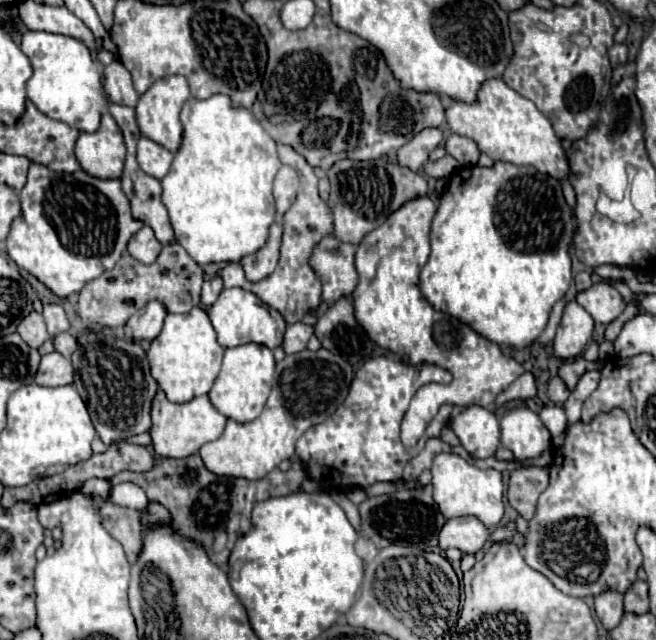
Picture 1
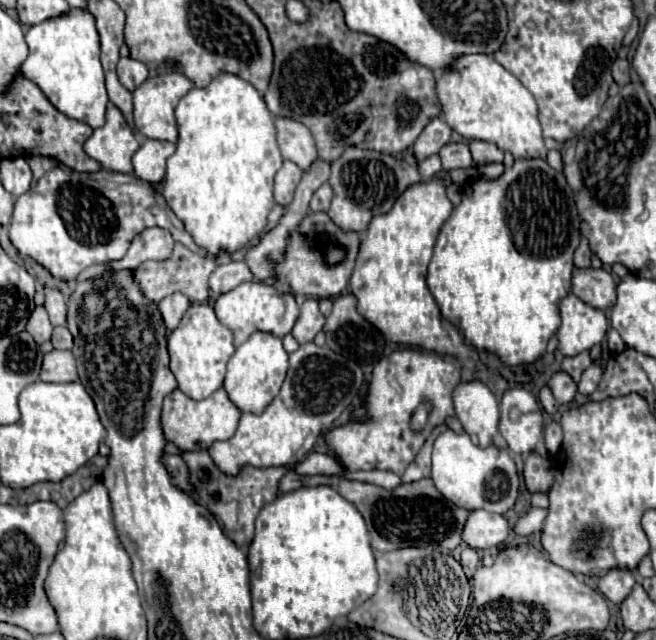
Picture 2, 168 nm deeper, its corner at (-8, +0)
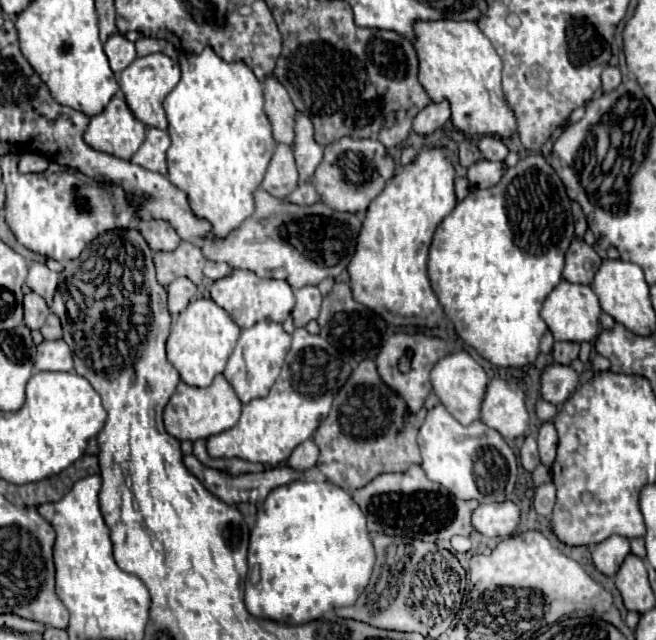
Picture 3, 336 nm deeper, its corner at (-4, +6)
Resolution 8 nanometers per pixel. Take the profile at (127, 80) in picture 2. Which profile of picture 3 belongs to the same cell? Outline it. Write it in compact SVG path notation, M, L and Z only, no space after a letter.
M114 34L104 42L104 52L110 60L110 68L118 74L122 72L134 58L136 58L136 48L134 42L126 40L122 34Z

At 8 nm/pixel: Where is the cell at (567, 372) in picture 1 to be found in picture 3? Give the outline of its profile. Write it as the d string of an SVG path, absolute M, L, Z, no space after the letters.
M554 342L554 360L558 364L570 364L570 360L574 360L578 356L580 344L578 342Z

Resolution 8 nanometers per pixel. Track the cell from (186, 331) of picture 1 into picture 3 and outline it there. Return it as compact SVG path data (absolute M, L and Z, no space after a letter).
M198 298L192 300L174 320L170 338L166 342L168 360L178 370L180 378L190 386L208 386L216 374L220 374L238 342L240 328L238 324L228 316L224 308L220 308L216 302Z

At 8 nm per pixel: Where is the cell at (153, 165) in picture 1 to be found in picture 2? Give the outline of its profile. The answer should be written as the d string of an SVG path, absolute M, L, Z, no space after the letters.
M144 140L132 158L134 174L150 184L162 182L166 176L166 160L174 154L176 144L160 140Z

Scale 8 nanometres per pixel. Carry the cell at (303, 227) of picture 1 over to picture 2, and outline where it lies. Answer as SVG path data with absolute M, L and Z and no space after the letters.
M276 120L276 130L282 156L294 162L298 168L308 170L318 158L308 128L304 128L304 124L296 124L296 120Z

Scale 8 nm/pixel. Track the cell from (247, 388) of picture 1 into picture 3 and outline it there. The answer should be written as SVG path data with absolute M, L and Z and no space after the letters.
M260 320L252 328L242 330L238 344L224 370L226 380L232 384L242 404L268 394L274 380L280 376L280 366L284 364L284 358L290 350L290 342L292 342L292 336L284 332L282 324L272 322L272 320Z

